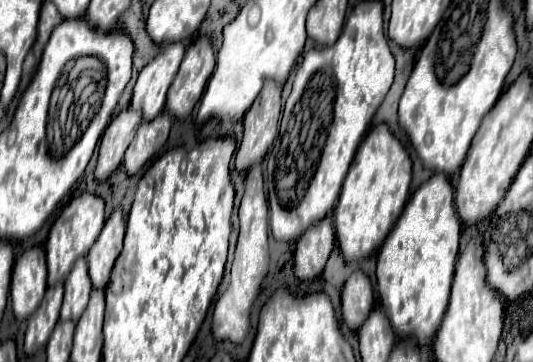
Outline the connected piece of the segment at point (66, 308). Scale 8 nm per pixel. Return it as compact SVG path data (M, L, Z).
M80 256L66 282L64 282L64 300L60 308L60 320L78 320L78 316L86 308L86 300L90 296L90 278L88 278L88 266L86 266L86 256Z

